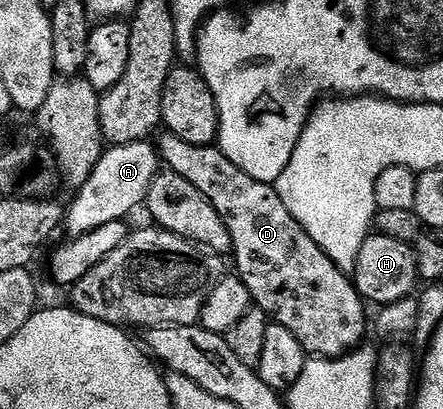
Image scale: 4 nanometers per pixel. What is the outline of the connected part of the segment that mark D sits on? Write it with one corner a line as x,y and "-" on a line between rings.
163,132
161,136
157,138
156,148
161,164
165,166
169,172
180,175
184,179
188,179
188,183
192,183
192,187
196,187
196,191
200,191
200,195
204,195
204,199
208,199
208,203
212,203
212,207
216,207
216,215
220,215
220,219
224,219
224,227
228,227
228,235
232,235
232,258
234,257
234,265
238,268
235,269
236,276
244,283
244,287
248,287
251,302
253,302
257,308
263,309
273,324
284,327
287,331
292,331
292,335
299,341
300,347
304,347
304,351
310,357
329,357
331,359
337,359
365,342
362,340
366,337
366,327
368,331
368,321
366,325
367,302
363,301
361,295
356,291
354,282
348,274
340,267
336,267
336,263
332,263
332,259
328,259
328,255
312,239
312,235
308,235
308,231
304,231
304,227
300,227
300,223
296,223
292,211
288,211
288,207
284,207
284,199
280,199
277,188
275,188
271,182
252,179
252,175
240,171
240,167
236,167
236,163
232,163
222,154
221,149
214,145
196,147
192,143
184,143
184,139
174,137
171,133

